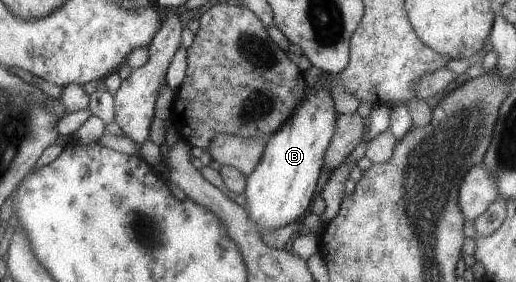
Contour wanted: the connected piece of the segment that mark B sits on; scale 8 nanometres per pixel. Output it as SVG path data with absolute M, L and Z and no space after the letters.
M309 89L307 97L293 111L293 117L289 117L289 121L285 121L285 125L281 125L281 129L277 129L273 135L269 136L259 165L255 167L253 173L246 177L246 187L243 193L246 197L247 217L253 225L257 225L260 233L273 232L286 227L311 212L312 202L317 197L317 184L323 170L325 151L333 137L333 125L335 125L338 115L333 97L329 92L323 91L323 89L317 89L317 91Z

